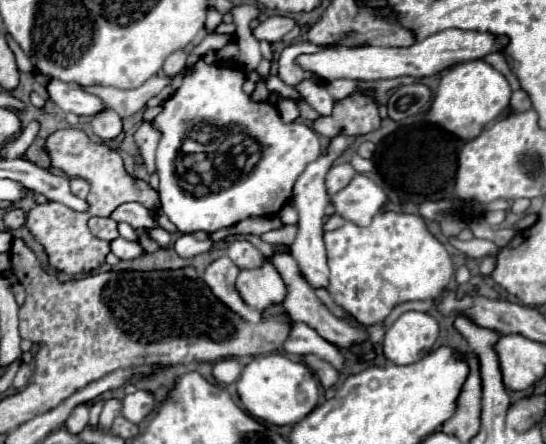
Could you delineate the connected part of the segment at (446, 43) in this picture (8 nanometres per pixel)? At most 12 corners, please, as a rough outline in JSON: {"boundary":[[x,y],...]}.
{"boundary":[[444,30],[410,48],[326,48],[298,64],[324,82],[434,76],[504,36]]}

